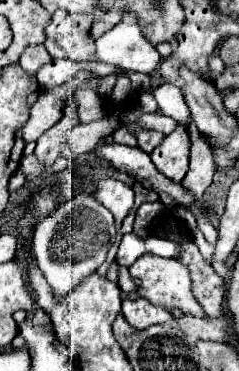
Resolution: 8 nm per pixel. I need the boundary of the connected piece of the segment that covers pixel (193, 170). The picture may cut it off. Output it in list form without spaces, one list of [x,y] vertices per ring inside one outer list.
[[[194,122],[190,124],[188,132],[192,140],[192,152],[190,152],[192,156],[190,156],[190,168],[182,180],[182,188],[186,188],[198,200],[206,192],[206,188],[212,184],[216,166],[212,162],[210,146],[200,138],[200,132],[194,128]]]

